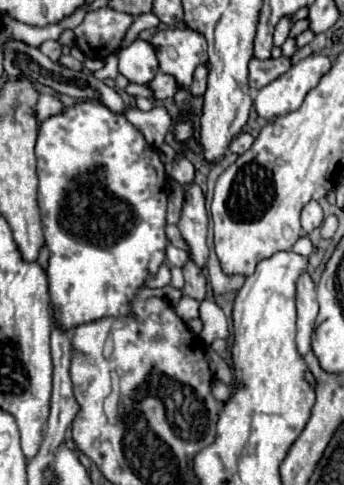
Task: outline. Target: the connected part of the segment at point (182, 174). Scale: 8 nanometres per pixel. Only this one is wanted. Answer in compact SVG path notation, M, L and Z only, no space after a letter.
M182 158L182 160L178 160L178 162L172 162L170 166L166 166L166 170L168 170L168 176L170 176L170 178L174 178L176 182L180 182L180 184L184 184L184 186L194 182L194 166L192 166L192 162L186 160L186 158Z

